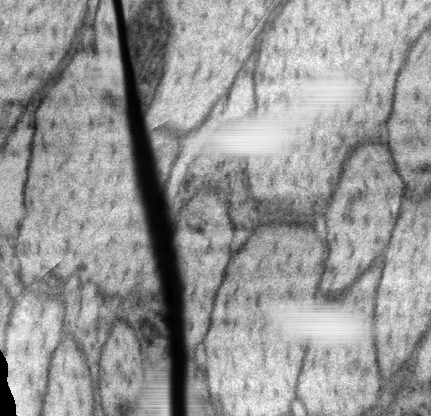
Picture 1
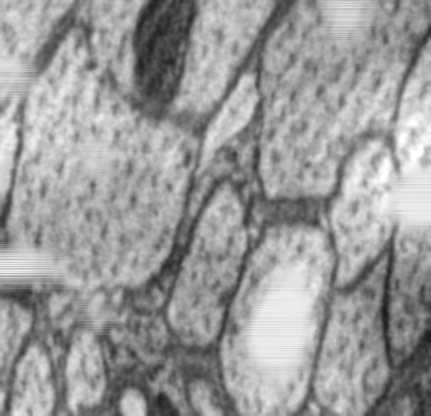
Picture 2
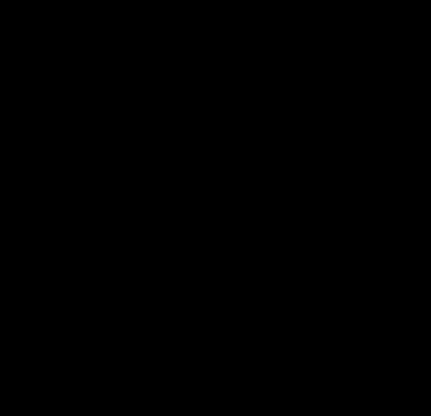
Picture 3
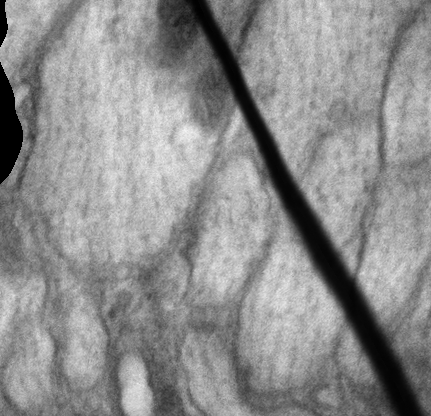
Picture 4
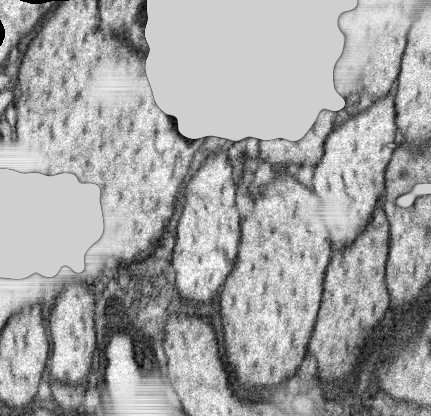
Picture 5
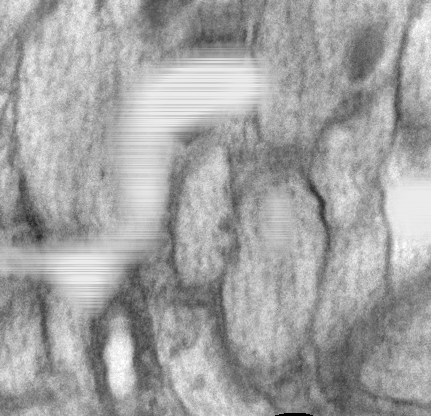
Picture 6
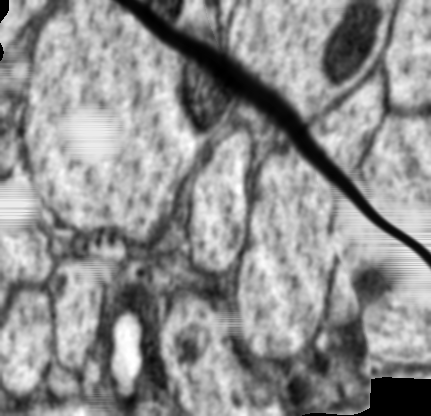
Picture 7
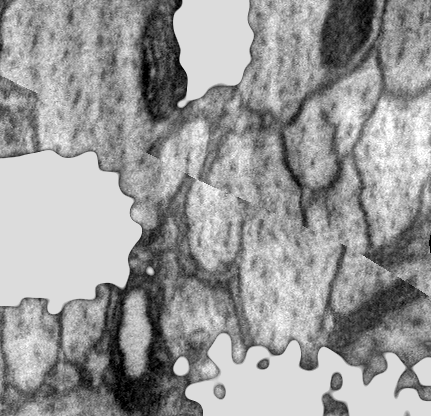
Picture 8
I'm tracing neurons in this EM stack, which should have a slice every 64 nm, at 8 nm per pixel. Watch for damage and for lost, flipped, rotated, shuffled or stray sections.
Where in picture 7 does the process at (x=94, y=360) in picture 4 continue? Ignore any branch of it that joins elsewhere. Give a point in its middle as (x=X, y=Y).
(x=78, y=295)

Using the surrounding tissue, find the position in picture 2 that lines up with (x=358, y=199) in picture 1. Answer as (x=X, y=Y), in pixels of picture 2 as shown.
(x=362, y=208)

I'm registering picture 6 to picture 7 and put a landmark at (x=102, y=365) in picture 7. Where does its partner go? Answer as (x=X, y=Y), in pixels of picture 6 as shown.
(x=93, y=356)

